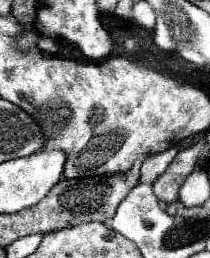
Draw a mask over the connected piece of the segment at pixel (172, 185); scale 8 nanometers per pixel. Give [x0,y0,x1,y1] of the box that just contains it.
[153,180,183,204]

